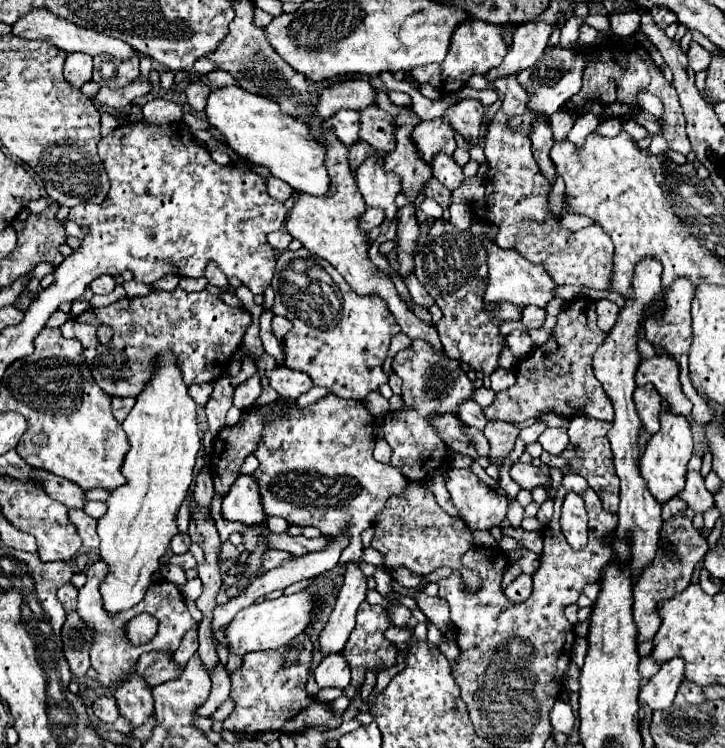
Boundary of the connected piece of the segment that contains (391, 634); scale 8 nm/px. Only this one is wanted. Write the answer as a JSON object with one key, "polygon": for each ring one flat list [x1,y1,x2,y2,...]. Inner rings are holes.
{"polygon":[[394,626,384,632,384,636,394,644,407,644,413,636,413,629,403,626]]}

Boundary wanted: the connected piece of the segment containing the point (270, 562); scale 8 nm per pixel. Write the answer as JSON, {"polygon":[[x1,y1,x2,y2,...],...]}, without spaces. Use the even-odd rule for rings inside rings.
{"polygon":[[270,549,270,551,262,557,262,569,274,569,274,567,280,567,280,563,286,561,286,559,294,559,294,555,290,555,288,551]]}

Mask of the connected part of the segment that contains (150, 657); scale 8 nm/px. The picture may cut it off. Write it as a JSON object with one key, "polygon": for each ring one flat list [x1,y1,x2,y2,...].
{"polygon":[[144,653,138,663,136,663,136,675,140,675,150,687,160,685,168,679,176,679,176,675,180,675,182,667,176,667,176,663,172,663,172,655,164,655,164,653]]}

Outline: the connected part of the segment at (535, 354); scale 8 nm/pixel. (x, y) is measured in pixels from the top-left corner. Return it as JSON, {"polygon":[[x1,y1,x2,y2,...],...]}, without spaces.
{"polygon":[[578,297,570,301,556,319,558,323,552,329,550,339,516,363,516,385,496,393,494,403,482,409,486,419,520,423,534,419,540,413,554,413,562,419,572,419,576,415,610,419,606,407,608,395,592,369,592,355,606,339,606,333,596,327,596,303,586,297]]}

